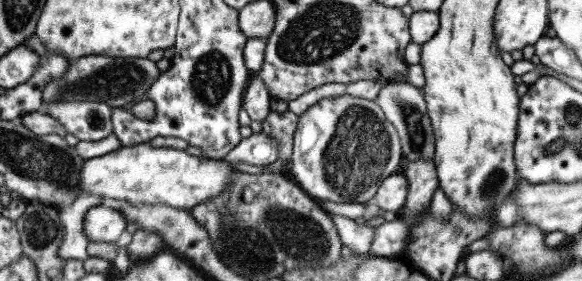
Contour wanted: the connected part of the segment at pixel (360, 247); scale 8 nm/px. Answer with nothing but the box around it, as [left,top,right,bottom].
[327,213,373,256]

